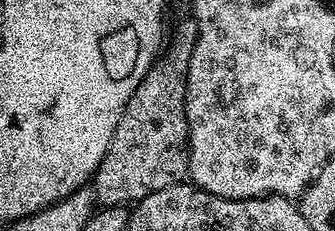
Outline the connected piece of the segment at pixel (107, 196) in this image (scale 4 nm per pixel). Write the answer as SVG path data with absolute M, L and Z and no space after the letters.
M186 16L174 30L170 51L155 61L140 80L136 92L132 92L116 124L116 132L112 132L108 152L92 179L99 207L137 204L144 196L160 192L160 188L179 185L187 177L190 133L186 119L186 73L197 42L198 22Z

